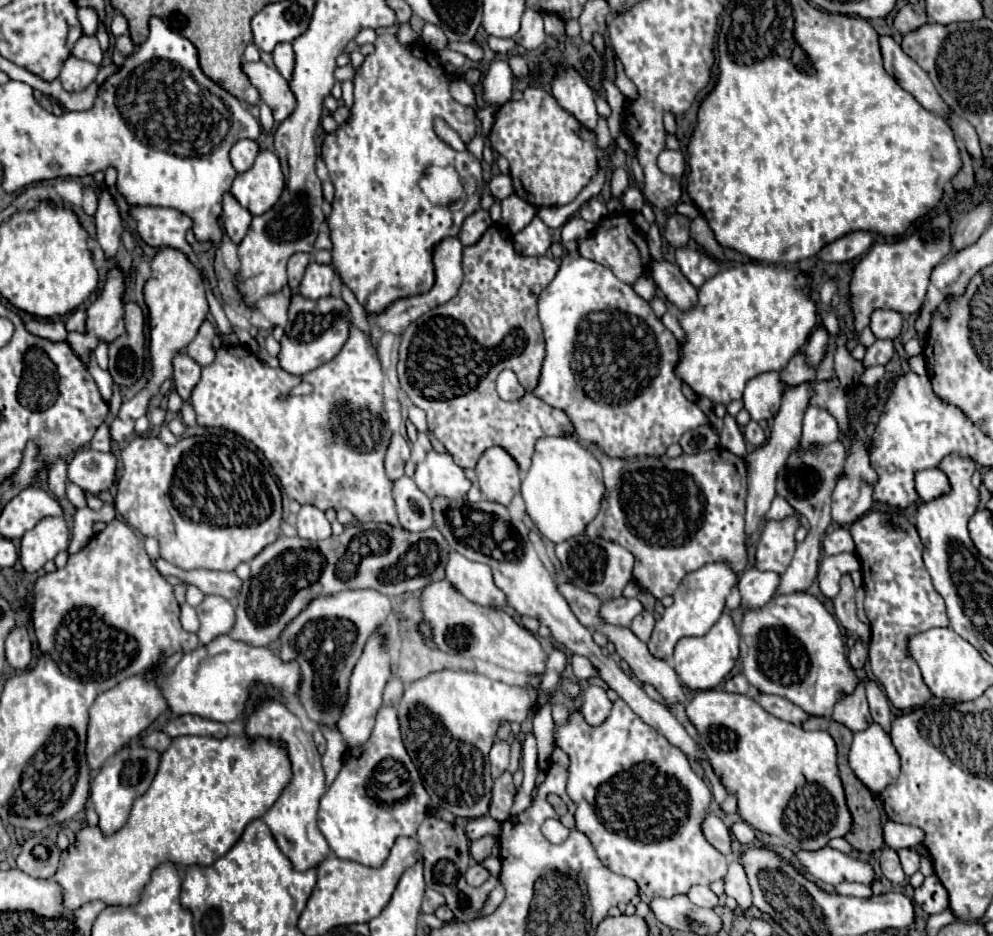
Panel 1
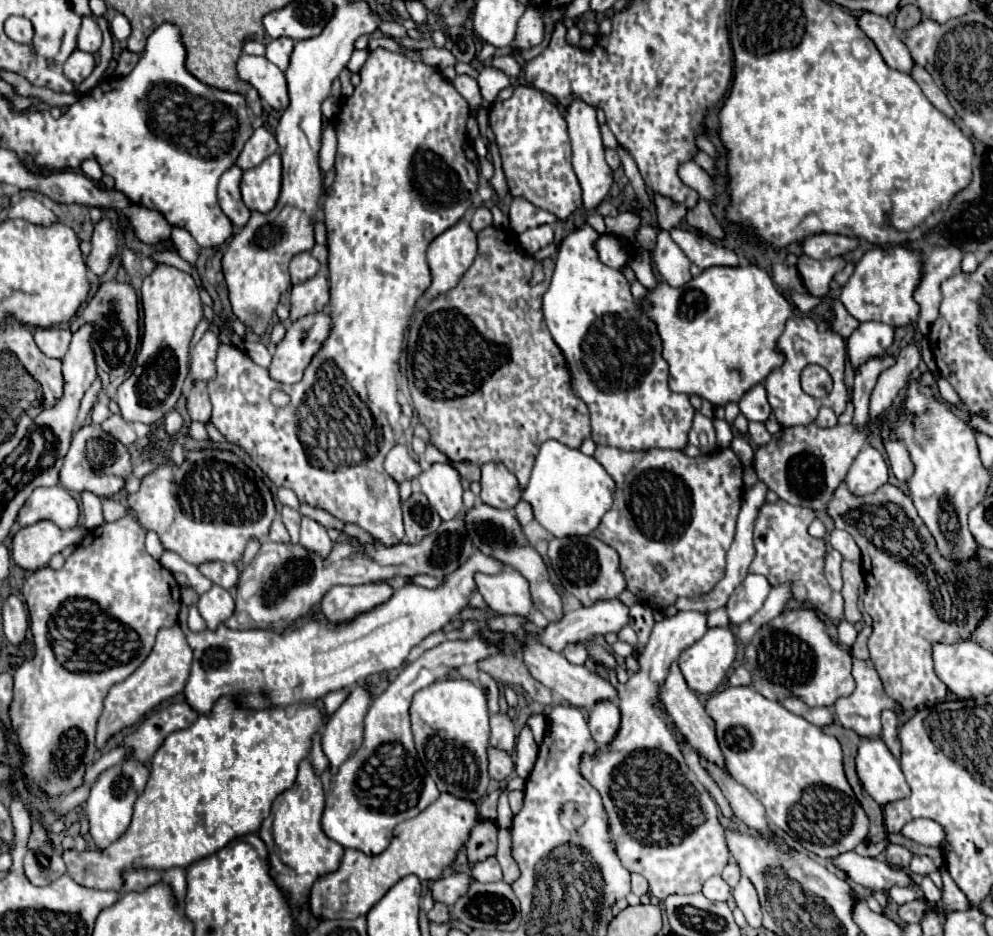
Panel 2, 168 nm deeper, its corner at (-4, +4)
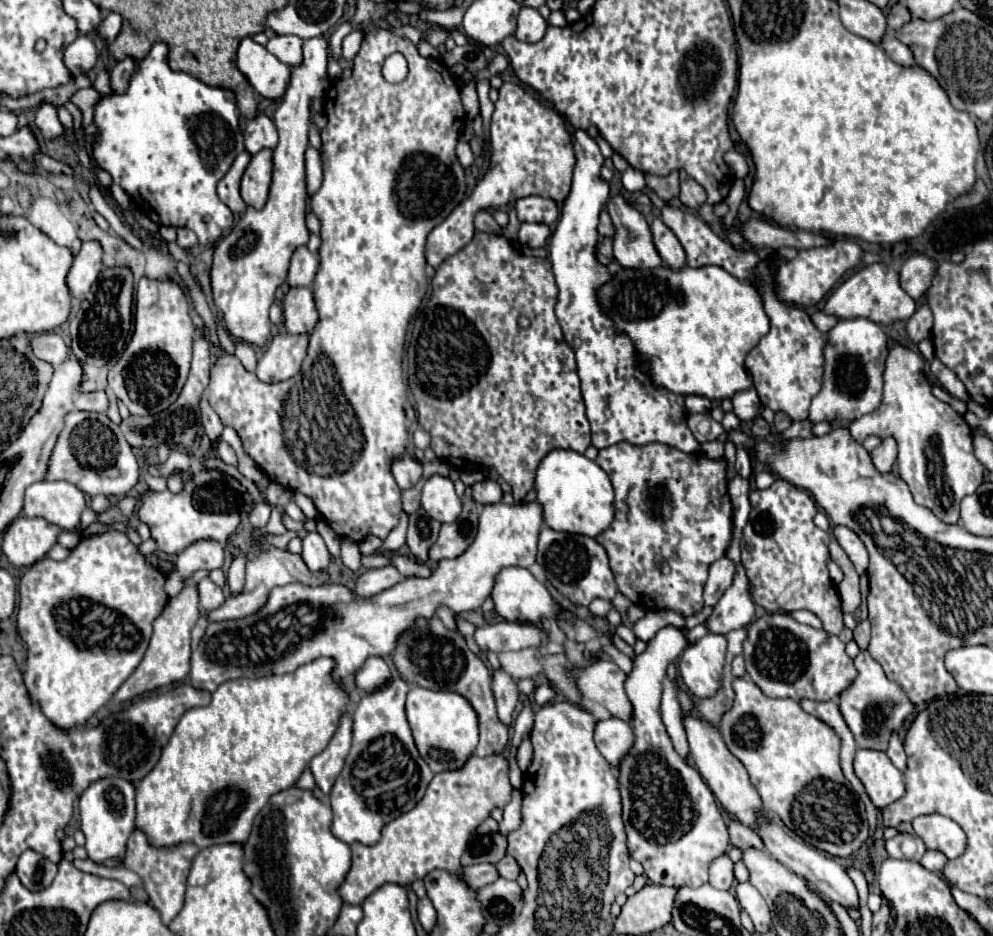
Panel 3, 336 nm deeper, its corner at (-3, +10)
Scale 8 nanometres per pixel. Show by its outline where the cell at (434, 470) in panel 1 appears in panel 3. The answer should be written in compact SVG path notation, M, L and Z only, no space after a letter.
M433 474L421 492L421 506L439 522L451 522L461 512L461 498L455 494L451 478Z

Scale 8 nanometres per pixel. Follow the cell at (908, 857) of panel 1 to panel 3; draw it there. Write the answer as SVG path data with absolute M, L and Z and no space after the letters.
M927 850L923 854L923 858L919 860L919 864L925 866L927 870L931 870L931 872L941 872L945 862L947 862L947 858L941 852L935 852L935 850Z

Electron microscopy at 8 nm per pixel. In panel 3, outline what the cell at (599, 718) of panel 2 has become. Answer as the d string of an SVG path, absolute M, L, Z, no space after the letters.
M611 716L607 720L599 720L595 726L595 744L599 752L605 756L605 760L611 766L619 766L619 760L623 758L623 752L631 748L631 740L635 740L629 722Z

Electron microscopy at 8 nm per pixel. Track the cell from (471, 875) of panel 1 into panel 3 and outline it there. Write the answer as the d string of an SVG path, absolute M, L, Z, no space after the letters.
M503 856L497 864L495 864L499 876L507 878L507 880L515 880L517 874L519 874L519 864L511 858L511 856Z

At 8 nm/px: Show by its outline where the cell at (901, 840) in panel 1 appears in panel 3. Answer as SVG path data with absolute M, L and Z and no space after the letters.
M925 814L913 820L913 830L927 848L943 852L947 858L957 858L965 850L967 836L959 824L941 814Z

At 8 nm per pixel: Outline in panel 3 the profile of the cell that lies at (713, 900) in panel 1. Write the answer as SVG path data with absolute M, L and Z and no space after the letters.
M719 856L709 868L709 884L717 890L729 890L733 884L733 862L729 856Z

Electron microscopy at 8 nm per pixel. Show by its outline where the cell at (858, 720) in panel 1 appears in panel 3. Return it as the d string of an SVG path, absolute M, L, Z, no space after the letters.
M867 650L859 652L859 656L855 658L855 668L859 672L855 682L847 690L843 690L839 696L841 714L849 730L853 732L859 748L885 750L891 732L903 726L905 718L913 712L913 704L907 700L905 692L885 676L881 664L875 662Z

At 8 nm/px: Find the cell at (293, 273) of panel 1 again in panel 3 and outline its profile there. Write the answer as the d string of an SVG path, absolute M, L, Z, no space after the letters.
M299 246L291 258L289 276L287 276L289 286L311 286L317 268L319 268L319 258L313 252L309 252L307 246Z

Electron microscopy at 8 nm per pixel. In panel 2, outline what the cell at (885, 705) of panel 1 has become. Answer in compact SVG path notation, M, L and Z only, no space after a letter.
M882 712L882 740L896 760L900 760L900 740L898 740L898 718L894 712Z

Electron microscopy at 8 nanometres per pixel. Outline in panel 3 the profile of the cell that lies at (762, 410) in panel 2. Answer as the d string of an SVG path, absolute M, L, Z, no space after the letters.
M749 388L749 390L743 390L743 392L737 392L733 398L733 412L739 416L739 420L753 420L759 416L761 412L761 400L755 392L755 388Z

